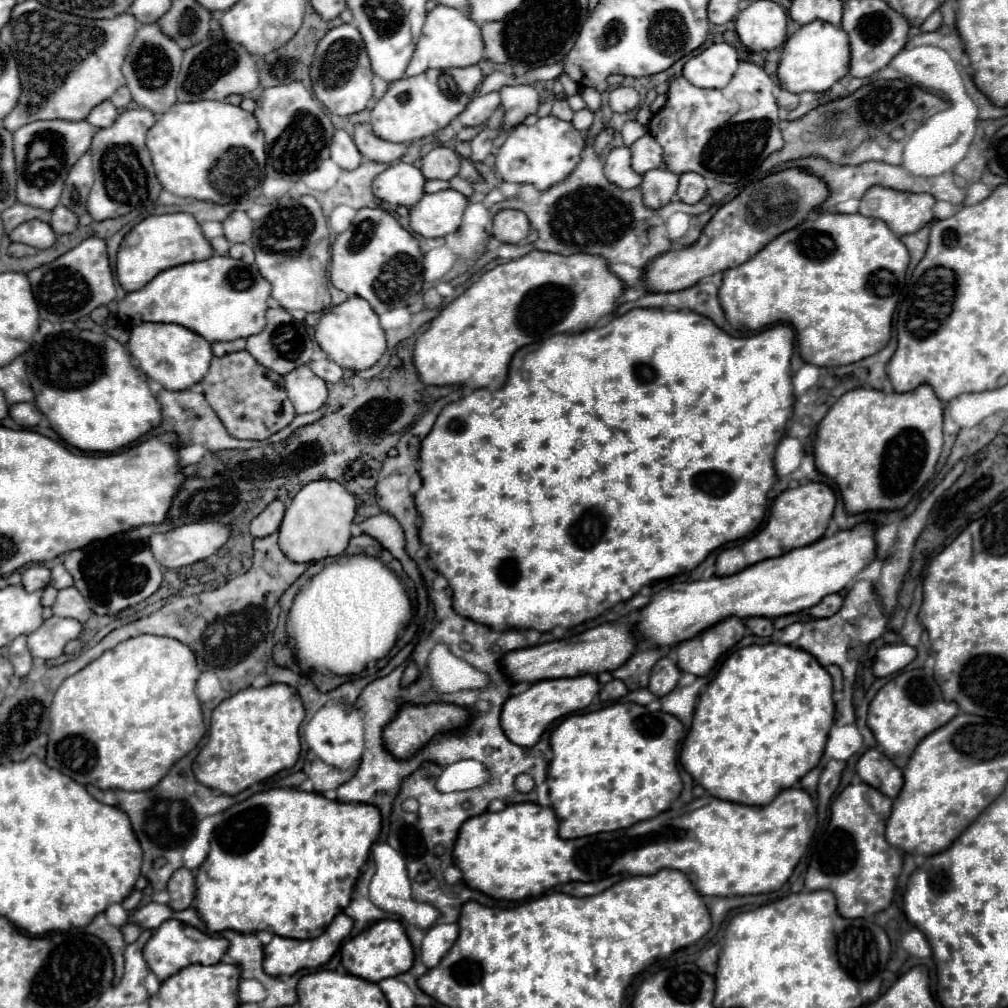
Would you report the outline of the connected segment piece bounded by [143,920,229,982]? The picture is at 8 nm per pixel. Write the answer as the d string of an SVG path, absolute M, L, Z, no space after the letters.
M167 920L153 932L149 942L145 944L143 956L145 956L145 962L149 964L151 972L157 976L157 980L165 982L169 976L177 974L179 970L183 970L191 964L203 964L203 966L217 964L221 960L221 956L225 954L227 946L229 946L229 942L221 936L207 936L201 930L187 926L179 920Z

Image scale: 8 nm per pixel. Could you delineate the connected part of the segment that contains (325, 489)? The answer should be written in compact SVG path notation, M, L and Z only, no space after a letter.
M333 480L309 482L297 492L285 510L279 526L279 548L295 564L339 556L351 538L351 522L355 516L355 498Z

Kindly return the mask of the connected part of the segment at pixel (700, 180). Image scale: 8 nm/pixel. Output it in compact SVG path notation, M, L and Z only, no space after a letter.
M685 172L679 176L677 198L685 204L697 204L707 194L707 182L701 174Z

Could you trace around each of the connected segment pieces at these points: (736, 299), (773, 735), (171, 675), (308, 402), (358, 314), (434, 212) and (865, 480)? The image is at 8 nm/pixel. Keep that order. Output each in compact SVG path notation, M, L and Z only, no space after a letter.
M821 214L817 220L805 220L803 224L795 226L793 230L787 230L787 232L779 234L775 240L771 240L763 250L759 250L745 264L725 270L723 272L723 284L719 288L719 302L721 302L721 308L725 312L727 322L735 330L755 332L755 330L761 330L761 328L777 324L777 322L789 324L799 332L799 350L801 350L801 358L805 362L815 364L815 366L833 366L833 364L845 366L845 364L859 362L859 360L863 360L867 356L873 356L875 352L879 352L889 342L889 338L891 338L891 320L893 320L893 312L895 312L895 306L897 306L897 300L899 300L899 294L901 294L899 288L901 288L901 284L905 280L907 266L909 266L909 252L901 244L899 236L895 232L891 232L885 222L881 222L877 218L867 218L867 216L861 216L861 214Z
M769 642L735 650L723 660L707 690L701 692L679 760L693 780L715 798L747 806L769 804L781 790L797 784L819 764L833 724L835 706L831 694L831 676L801 648Z
M143 634L143 636L129 638L129 640L121 642L121 644L117 644L115 648L103 652L97 660L87 664L83 670L79 670L77 674L69 676L59 686L59 690L55 692L55 698L53 698L53 704L51 704L51 728L49 728L49 744L47 744L47 760L45 760L47 766L57 768L59 772L71 776L79 784L93 784L93 786L97 786L101 790L133 790L133 792L139 792L139 790L153 788L169 772L169 768L177 760L181 760L187 752L191 752L199 744L199 740L205 734L201 704L199 704L199 700L195 696L197 678L199 678L199 668L197 668L193 652L185 644L175 640L175 638Z
M301 366L285 376L285 392L297 414L315 412L325 404L327 384L309 366Z
M351 296L343 304L329 308L315 326L315 340L335 364L353 372L371 368L387 348L385 332L379 326L377 314L367 304L367 300L361 300L359 296Z
M457 190L425 194L411 206L411 230L425 238L441 238L457 232L467 208L467 198Z
M921 384L911 392L883 392L875 388L855 388L843 394L817 426L815 464L817 470L833 478L841 490L849 514L865 510L903 508L929 480L943 446L943 402L929 384Z

